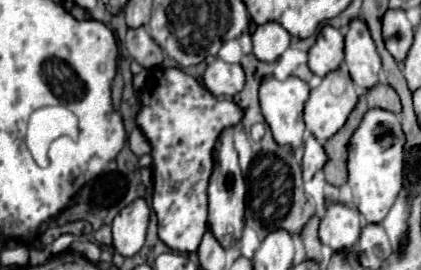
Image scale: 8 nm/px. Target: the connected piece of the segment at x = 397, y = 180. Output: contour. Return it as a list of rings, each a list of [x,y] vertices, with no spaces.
[[[371,108],[363,114],[361,124],[353,132],[349,140],[349,158],[347,184],[353,190],[353,204],[361,212],[361,216],[379,224],[389,208],[393,206],[401,186],[403,186],[403,158],[405,158],[405,134],[401,128],[401,118],[395,112],[383,108]]]

